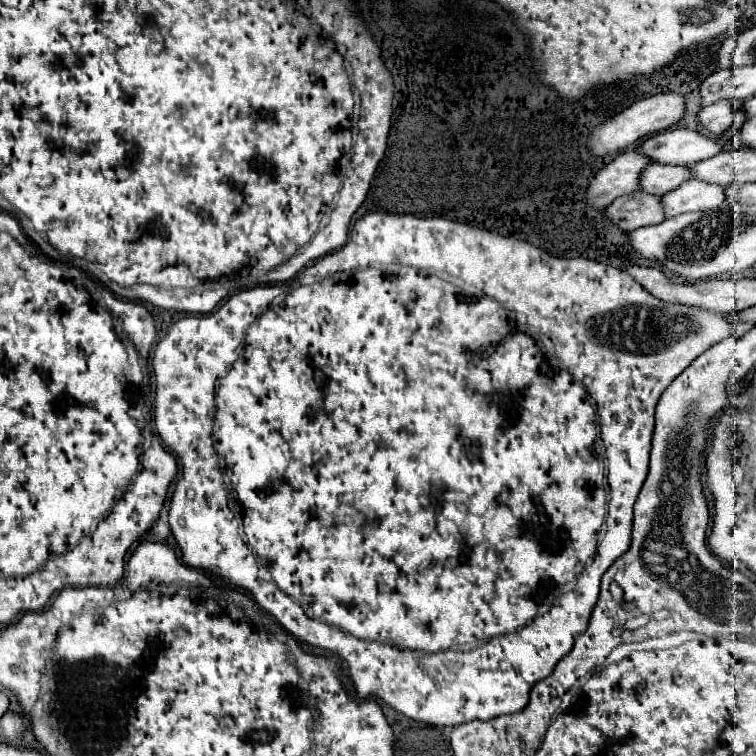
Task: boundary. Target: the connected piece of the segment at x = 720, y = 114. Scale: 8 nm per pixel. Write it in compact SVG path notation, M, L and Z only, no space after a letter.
M722 100L720 104L710 104L698 112L700 124L712 134L724 134L736 124L742 126L750 116L744 112L742 102Z

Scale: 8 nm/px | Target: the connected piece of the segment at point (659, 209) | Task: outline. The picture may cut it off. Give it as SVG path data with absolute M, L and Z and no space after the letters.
M644 190L616 198L606 210L608 218L628 232L666 220L662 196L650 196Z

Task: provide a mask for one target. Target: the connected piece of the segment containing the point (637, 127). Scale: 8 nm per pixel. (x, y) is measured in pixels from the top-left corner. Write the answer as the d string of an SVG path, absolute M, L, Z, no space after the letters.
M664 92L664 94L656 94L656 96L650 96L650 98L638 100L630 108L622 110L620 114L616 114L608 122L604 122L604 126L596 128L590 134L590 146L592 146L596 156L606 156L614 150L622 150L622 148L634 144L636 140L640 140L648 134L676 126L684 118L684 114L686 114L686 96L678 94L678 92Z

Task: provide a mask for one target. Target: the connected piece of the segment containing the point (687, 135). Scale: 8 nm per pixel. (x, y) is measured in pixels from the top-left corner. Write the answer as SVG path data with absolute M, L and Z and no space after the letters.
M676 128L648 138L640 150L652 158L652 162L664 164L696 164L724 150L720 138L710 138L690 128Z

